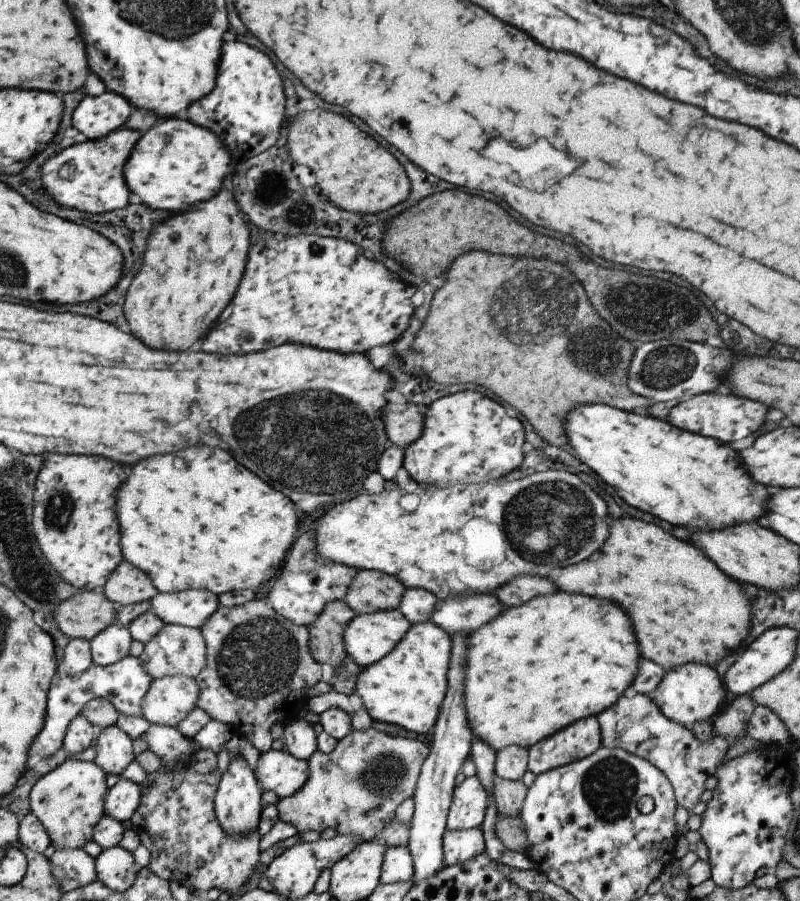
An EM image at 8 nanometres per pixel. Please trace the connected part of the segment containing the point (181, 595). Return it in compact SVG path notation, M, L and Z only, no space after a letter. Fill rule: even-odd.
M187 589L174 593L157 593L151 600L150 611L164 624L178 624L200 629L215 610L218 602L216 594L203 589Z

